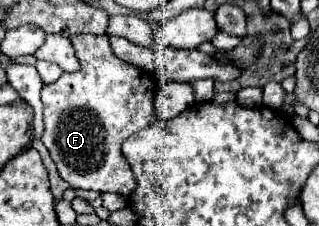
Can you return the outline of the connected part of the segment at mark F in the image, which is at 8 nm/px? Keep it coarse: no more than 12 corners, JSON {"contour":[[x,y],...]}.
{"contour":[[72,36],[80,70],[42,86],[72,188],[134,190],[122,142],[158,120],[152,72],[108,36]]}

